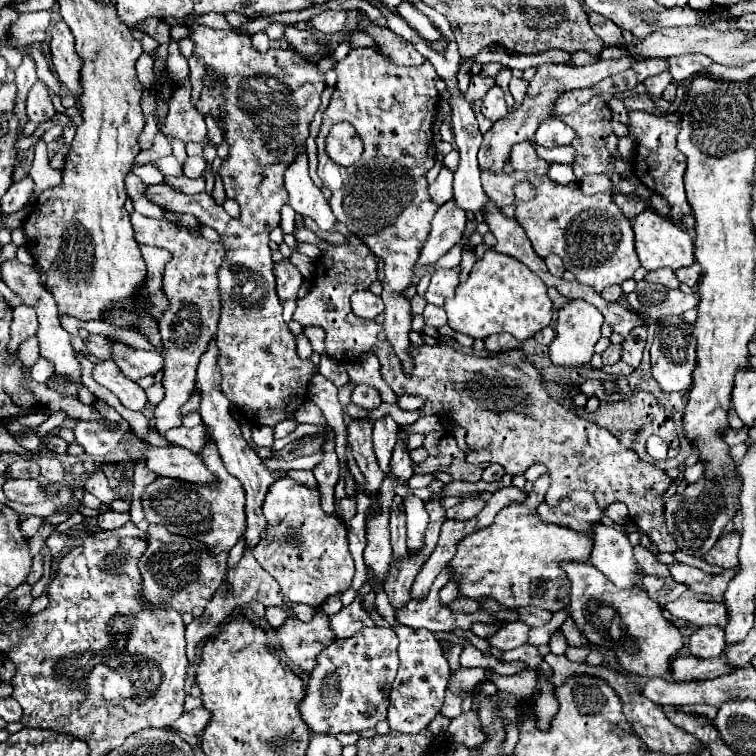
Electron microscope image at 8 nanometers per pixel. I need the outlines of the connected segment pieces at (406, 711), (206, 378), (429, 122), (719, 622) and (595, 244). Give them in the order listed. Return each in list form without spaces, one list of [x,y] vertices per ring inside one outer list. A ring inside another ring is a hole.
[[[378,588],[378,592],[376,592],[376,610],[386,622],[390,622],[390,626],[394,628],[394,632],[400,640],[400,646],[398,646],[400,666],[398,666],[398,676],[392,684],[390,706],[388,706],[390,728],[396,732],[404,732],[404,734],[418,734],[420,730],[424,730],[434,720],[434,716],[442,708],[444,692],[446,692],[448,678],[450,678],[448,662],[444,658],[440,642],[434,638],[432,632],[428,632],[424,628],[422,630],[420,628],[418,630],[408,628],[396,620],[384,588]]]
[[[216,338],[210,340],[204,356],[200,356],[200,364],[198,364],[198,374],[196,374],[196,388],[200,392],[200,414],[206,426],[210,426],[212,430],[212,440],[218,446],[220,458],[226,466],[226,470],[238,478],[242,482],[242,488],[246,492],[246,516],[248,516],[248,528],[244,534],[244,546],[246,550],[252,550],[256,544],[260,544],[262,534],[266,530],[266,520],[262,514],[262,504],[264,504],[264,496],[268,492],[268,488],[272,486],[272,480],[280,480],[280,476],[288,476],[286,470],[268,470],[264,466],[264,462],[260,460],[260,456],[248,446],[248,442],[244,440],[238,422],[232,418],[230,414],[230,400],[222,394],[220,390],[220,382],[222,382],[222,374],[218,368],[218,348],[216,348]]]
[[[352,48],[350,54],[336,64],[338,72],[338,82],[334,86],[330,104],[324,112],[324,120],[320,126],[320,132],[316,136],[318,144],[318,176],[332,192],[330,206],[336,218],[348,228],[350,234],[360,238],[376,256],[384,260],[385,278],[383,281],[383,292],[381,294],[385,305],[384,309],[384,330],[386,336],[402,360],[406,376],[412,374],[412,358],[408,356],[408,332],[410,332],[410,322],[412,322],[412,312],[410,312],[410,300],[404,298],[404,290],[412,284],[414,278],[414,266],[420,256],[420,248],[424,246],[424,240],[428,238],[428,232],[432,230],[432,218],[438,210],[438,204],[430,200],[428,194],[428,182],[426,182],[426,172],[434,166],[436,162],[436,146],[434,146],[434,120],[438,114],[438,90],[436,90],[436,80],[440,78],[436,70],[432,68],[430,62],[424,62],[422,66],[396,66],[392,60],[386,56],[380,56],[372,48]],[[336,122],[350,122],[358,136],[364,142],[364,152],[360,160],[348,168],[338,166],[330,160],[330,156],[324,150],[324,140]]]
[[[682,596],[670,604],[662,606],[668,610],[672,616],[682,618],[686,622],[692,622],[696,626],[720,626],[724,628],[728,618],[726,618],[726,608],[722,602],[704,602],[698,598]]]
[[[482,172],[482,186],[488,198],[502,208],[514,202],[514,184],[520,180],[532,180],[536,184],[536,198],[532,202],[518,202],[516,220],[530,238],[534,252],[540,258],[548,254],[558,254],[564,260],[566,270],[570,270],[578,282],[602,292],[606,286],[622,284],[632,278],[640,268],[634,250],[634,232],[630,220],[620,212],[612,200],[612,192],[598,192],[586,196],[576,182],[558,184],[548,176],[536,176],[534,172],[512,172],[512,174],[492,174]],[[570,222],[572,222],[572,266],[570,266]]]

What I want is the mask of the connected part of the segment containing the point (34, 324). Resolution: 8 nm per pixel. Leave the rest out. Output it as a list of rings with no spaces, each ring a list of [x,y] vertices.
[[[18,306],[14,308],[12,314],[12,326],[10,326],[10,342],[8,342],[8,354],[10,358],[18,358],[18,346],[36,334],[38,328],[38,320],[36,320],[36,312],[32,312],[32,308],[28,306]]]

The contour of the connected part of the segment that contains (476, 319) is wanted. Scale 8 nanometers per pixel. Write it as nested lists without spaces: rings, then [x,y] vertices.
[[[488,250],[472,268],[466,282],[460,282],[454,298],[444,304],[448,326],[472,338],[508,332],[524,342],[552,322],[552,302],[546,294],[546,284],[520,260]]]

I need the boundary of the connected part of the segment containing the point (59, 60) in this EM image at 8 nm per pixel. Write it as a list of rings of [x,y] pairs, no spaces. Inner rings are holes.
[[[64,20],[56,22],[56,26],[52,28],[50,52],[52,52],[54,70],[60,78],[60,82],[78,100],[80,98],[80,68],[84,62],[80,60],[78,52],[74,50],[74,36]]]

